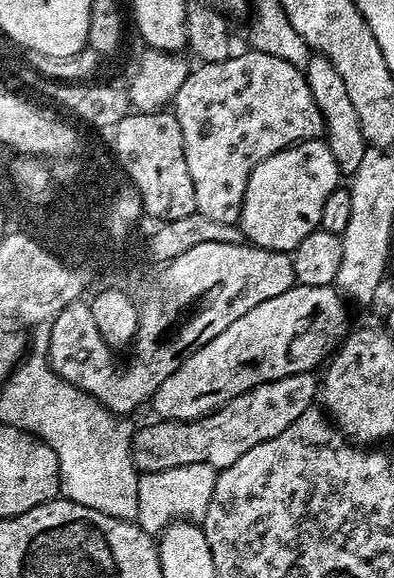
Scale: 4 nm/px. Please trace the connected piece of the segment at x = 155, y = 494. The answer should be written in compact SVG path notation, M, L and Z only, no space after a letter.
M181 464L181 468L140 473L134 521L146 534L158 536L173 522L202 520L209 508L209 500L213 500L216 473L216 467L209 464Z

